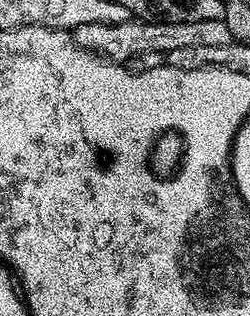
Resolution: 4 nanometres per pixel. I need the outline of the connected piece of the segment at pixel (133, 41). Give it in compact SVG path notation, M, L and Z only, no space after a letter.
M132 19L125 23L85 23L73 31L75 42L90 53L97 53L116 63L130 62L132 57L145 51L157 51L167 54L176 47L225 47L231 42L229 27L217 19L209 19L201 23L177 23L156 19L144 21Z

